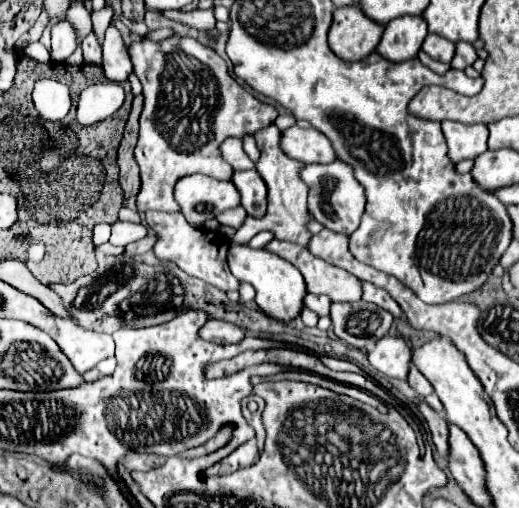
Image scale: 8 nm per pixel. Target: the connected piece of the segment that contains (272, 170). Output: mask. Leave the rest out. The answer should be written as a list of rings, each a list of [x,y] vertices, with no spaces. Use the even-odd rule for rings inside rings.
[[[275,124],[259,130],[255,134],[255,142],[257,142],[257,148],[261,150],[261,160],[257,162],[257,172],[261,174],[261,178],[265,180],[265,184],[269,188],[269,208],[267,208],[267,214],[259,220],[253,218],[253,216],[247,216],[243,226],[231,238],[231,244],[247,244],[257,232],[269,230],[269,232],[275,234],[277,240],[287,240],[287,242],[293,242],[293,244],[307,246],[307,242],[311,238],[311,234],[305,226],[311,220],[309,210],[307,210],[307,192],[309,192],[309,188],[301,180],[301,172],[299,172],[305,164],[301,164],[299,160],[289,158],[281,150],[281,130]]]

